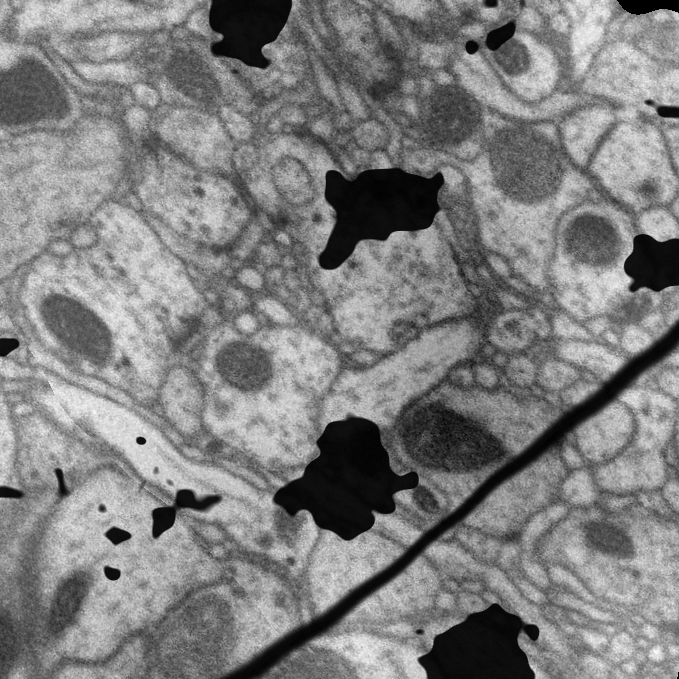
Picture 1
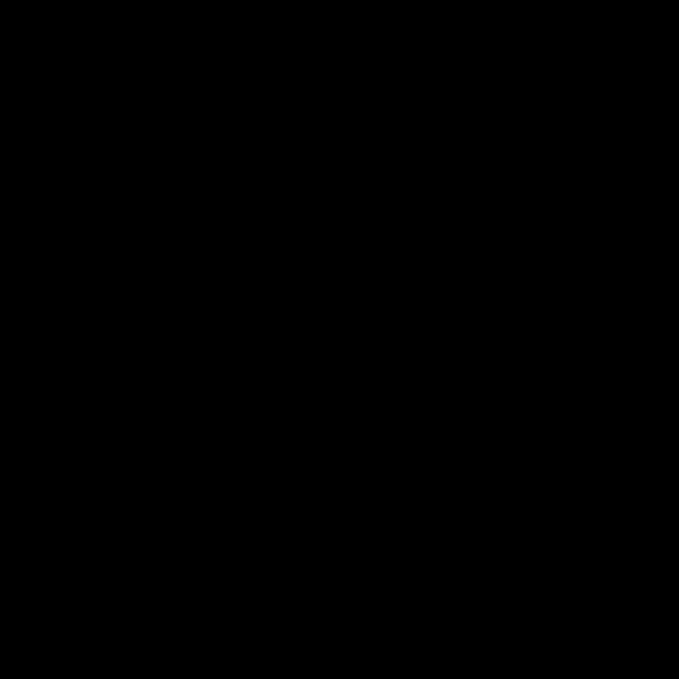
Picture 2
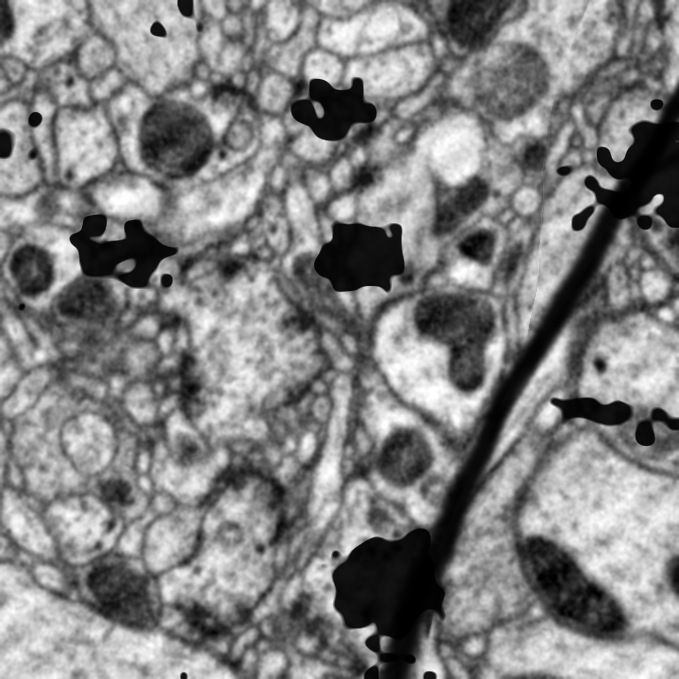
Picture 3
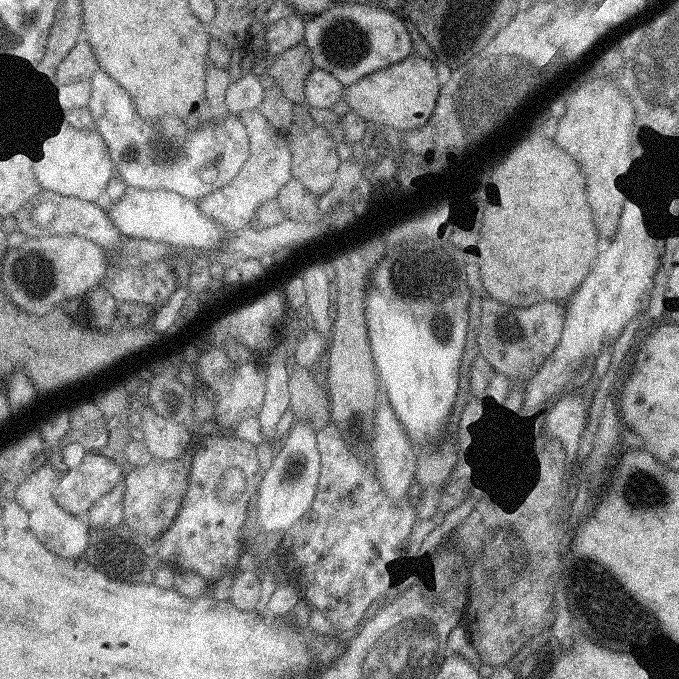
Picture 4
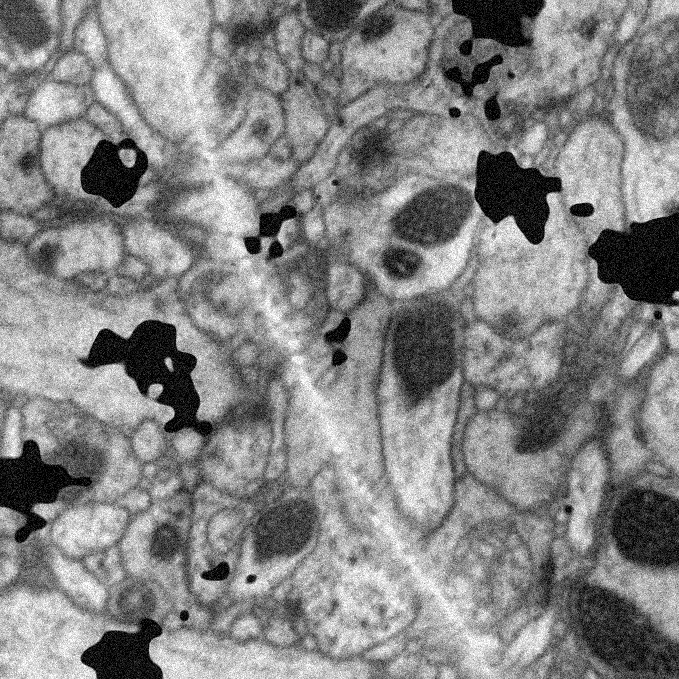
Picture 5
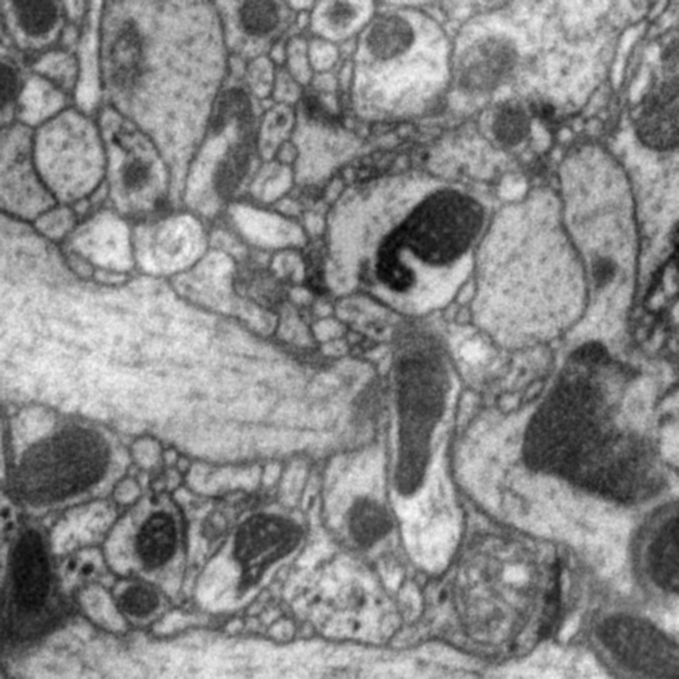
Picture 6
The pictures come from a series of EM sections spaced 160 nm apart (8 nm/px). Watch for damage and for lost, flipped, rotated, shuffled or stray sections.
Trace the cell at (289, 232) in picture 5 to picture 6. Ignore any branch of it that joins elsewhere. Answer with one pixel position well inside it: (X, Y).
(289, 266)

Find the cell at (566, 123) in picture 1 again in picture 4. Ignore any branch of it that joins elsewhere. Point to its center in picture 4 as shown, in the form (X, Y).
(166, 217)

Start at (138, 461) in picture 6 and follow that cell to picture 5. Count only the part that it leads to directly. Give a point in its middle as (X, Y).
(148, 441)

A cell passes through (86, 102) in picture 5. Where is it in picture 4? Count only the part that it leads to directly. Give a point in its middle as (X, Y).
(75, 96)

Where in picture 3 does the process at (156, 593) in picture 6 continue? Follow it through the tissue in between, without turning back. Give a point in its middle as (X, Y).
(120, 587)

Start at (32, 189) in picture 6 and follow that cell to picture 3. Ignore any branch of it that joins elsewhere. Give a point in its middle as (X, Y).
(8, 165)

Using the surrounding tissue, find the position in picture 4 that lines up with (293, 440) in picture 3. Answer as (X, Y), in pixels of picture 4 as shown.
(278, 393)

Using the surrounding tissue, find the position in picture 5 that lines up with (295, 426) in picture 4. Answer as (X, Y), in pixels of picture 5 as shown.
(299, 461)

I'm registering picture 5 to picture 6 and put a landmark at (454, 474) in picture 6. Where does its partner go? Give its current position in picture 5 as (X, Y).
(449, 465)

